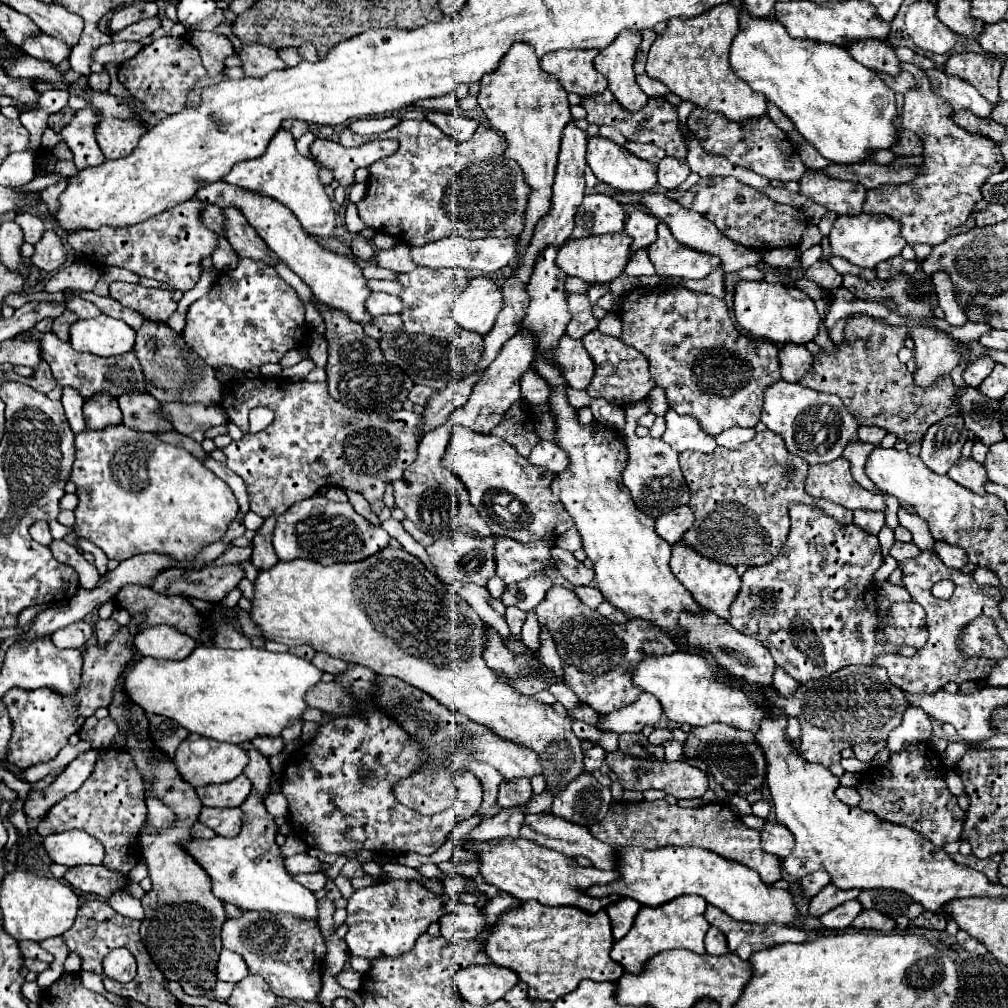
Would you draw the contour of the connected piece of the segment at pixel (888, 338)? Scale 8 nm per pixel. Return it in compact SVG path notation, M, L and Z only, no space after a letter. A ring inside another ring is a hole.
M853 314L847 318L845 338L847 346L839 348L835 356L827 352L819 358L815 356L815 362L819 364L813 364L813 372L803 376L801 384L817 392L837 394L859 424L881 426L907 442L909 454L919 454L919 444L927 428L943 416L959 414L959 408L955 408L957 386L953 384L953 378L949 374L941 376L931 388L919 388L913 382L913 374L897 358L897 352L907 338L905 326L891 326L869 314Z

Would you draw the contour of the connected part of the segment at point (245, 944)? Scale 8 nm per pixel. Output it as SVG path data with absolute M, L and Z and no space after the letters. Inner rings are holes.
M243 912L241 918L227 918L221 930L223 948L243 956L249 972L261 974L277 996L289 1000L317 1000L321 992L321 964L325 942L315 922L295 920L293 916L271 916L269 912Z

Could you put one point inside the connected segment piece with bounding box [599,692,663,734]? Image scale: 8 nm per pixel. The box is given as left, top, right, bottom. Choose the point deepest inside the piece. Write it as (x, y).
(647, 710)

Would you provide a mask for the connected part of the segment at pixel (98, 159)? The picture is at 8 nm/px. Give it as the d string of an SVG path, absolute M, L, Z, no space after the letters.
M85 106L83 110L77 110L71 118L71 122L56 133L47 127L42 135L42 147L53 149L58 142L65 142L73 156L75 156L75 166L79 170L85 170L89 166L99 166L105 162L103 152L97 146L95 140L95 126L101 120L97 110L93 106Z

